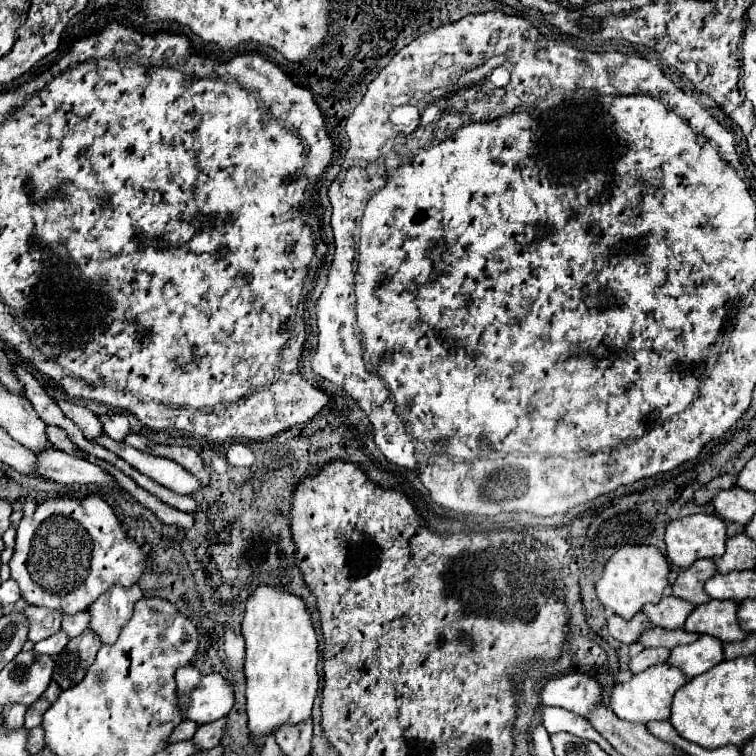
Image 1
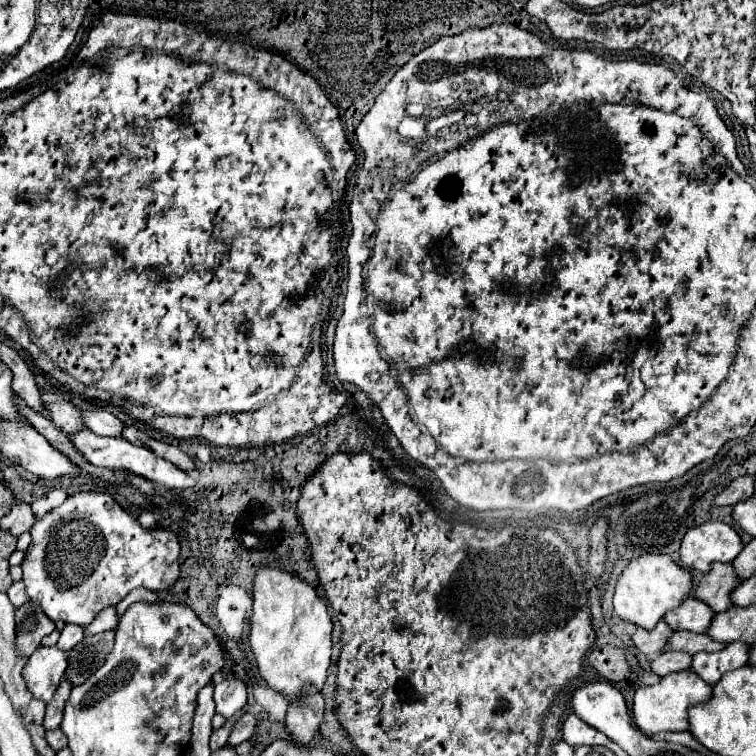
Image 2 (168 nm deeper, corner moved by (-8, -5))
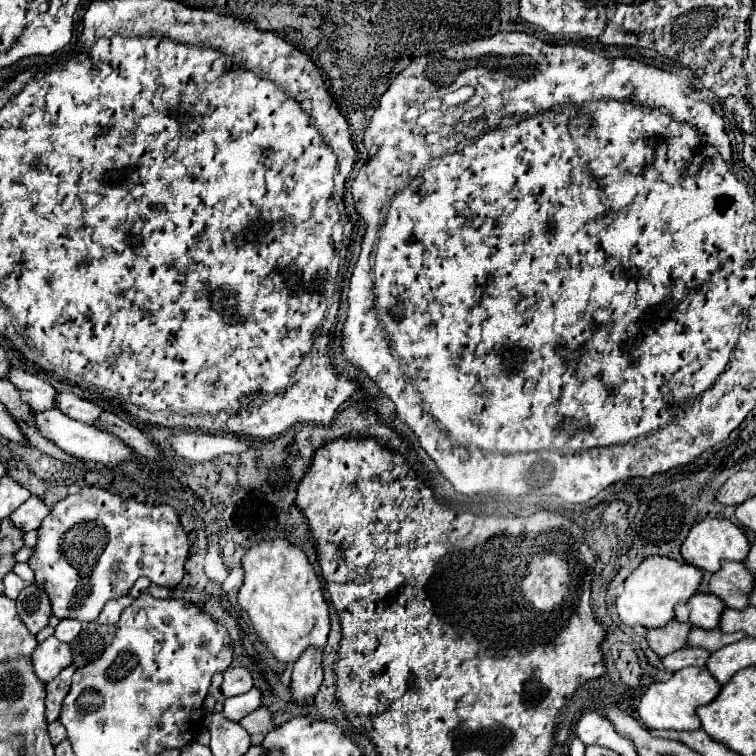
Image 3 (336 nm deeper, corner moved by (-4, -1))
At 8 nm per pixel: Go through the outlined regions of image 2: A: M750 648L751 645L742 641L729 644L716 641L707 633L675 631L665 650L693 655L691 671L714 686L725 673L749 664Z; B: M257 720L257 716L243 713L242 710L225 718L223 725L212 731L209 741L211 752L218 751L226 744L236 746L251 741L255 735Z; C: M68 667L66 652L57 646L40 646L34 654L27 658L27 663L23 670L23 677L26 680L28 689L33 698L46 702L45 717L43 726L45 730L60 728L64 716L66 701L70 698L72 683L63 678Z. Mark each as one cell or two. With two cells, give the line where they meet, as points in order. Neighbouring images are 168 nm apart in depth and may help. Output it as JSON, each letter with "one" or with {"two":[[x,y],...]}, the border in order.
{"A":{"two":[[729,644],[721,650],[704,650],[697,652],[693,656]]},"B":{"two":[[244,713],[233,726],[226,741],[227,743]]},"C":{"two":[[63,678],[57,684],[48,703]]}}

